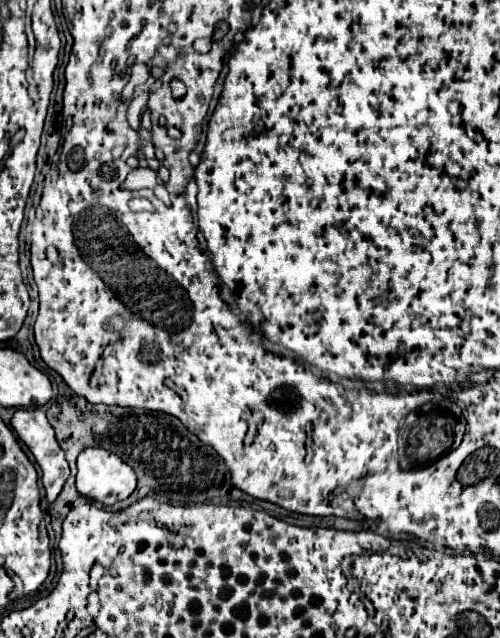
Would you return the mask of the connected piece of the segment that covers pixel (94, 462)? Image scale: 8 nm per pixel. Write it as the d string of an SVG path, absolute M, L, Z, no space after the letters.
M85 449L77 457L77 491L103 505L127 499L137 487L135 471L115 453Z

